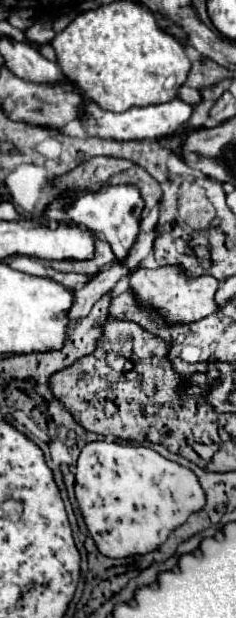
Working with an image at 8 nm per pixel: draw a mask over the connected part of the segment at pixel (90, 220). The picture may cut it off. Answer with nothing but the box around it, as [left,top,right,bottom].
[46,186,142,262]

